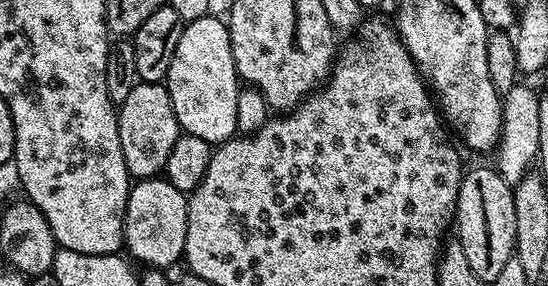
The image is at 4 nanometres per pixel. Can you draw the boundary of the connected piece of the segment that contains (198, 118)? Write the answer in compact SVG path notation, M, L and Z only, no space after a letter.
M206 16L184 23L175 56L171 56L173 67L169 70L167 85L178 127L184 133L199 136L199 140L220 144L229 141L238 133L239 75L233 59L228 25L222 19L220 22L213 17Z

